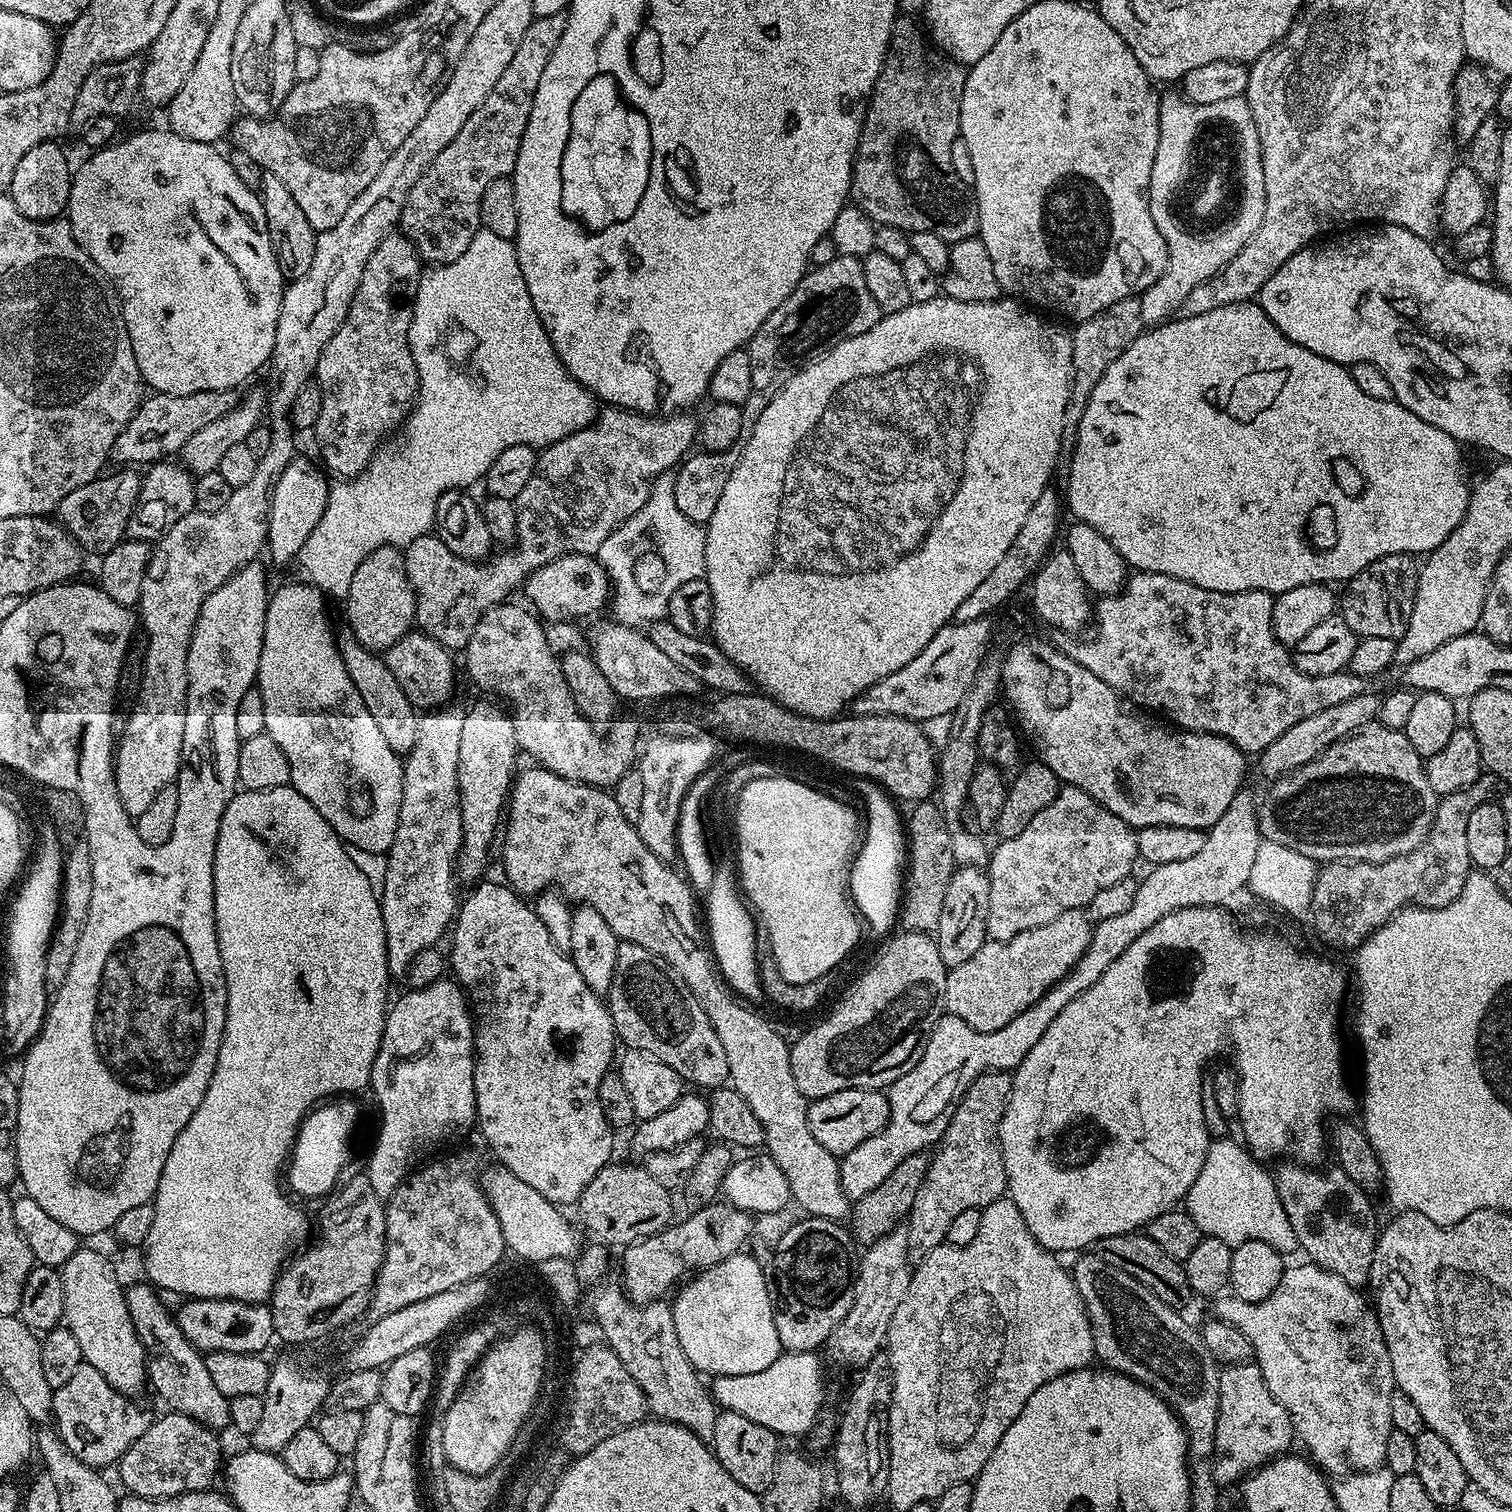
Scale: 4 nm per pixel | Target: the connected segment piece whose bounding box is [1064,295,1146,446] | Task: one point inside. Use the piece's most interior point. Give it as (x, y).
(1096, 342)

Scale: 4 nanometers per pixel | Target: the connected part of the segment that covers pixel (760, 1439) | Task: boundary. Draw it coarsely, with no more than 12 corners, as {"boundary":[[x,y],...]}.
{"boundary":[[721,1411],[710,1447],[738,1482],[763,1497],[781,1437]]}

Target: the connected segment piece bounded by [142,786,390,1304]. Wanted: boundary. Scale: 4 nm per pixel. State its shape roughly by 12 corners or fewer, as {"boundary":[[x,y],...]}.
{"boundary":[[291,786],[214,850],[228,995],[142,1253],[259,1304],[309,1239],[282,1169],[367,1089],[380,897]]}

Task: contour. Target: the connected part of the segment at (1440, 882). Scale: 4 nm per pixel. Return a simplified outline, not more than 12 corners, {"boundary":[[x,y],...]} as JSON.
{"boundary":[[1491,775],[1439,797],[1428,836],[1381,864],[1328,862],[1308,916],[1355,950],[1403,908],[1448,906],[1474,865]]}

